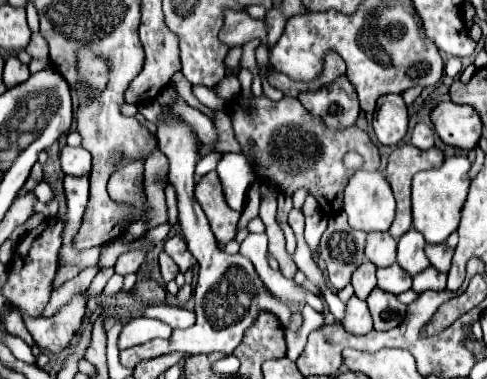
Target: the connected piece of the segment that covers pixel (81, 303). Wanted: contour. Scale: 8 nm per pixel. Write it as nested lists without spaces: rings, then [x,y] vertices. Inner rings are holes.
[[[79,292],[73,298],[73,302],[69,302],[69,306],[65,306],[65,310],[57,312],[57,316],[31,318],[31,316],[23,314],[23,320],[25,320],[27,330],[33,336],[35,344],[41,350],[57,354],[71,344],[73,336],[81,328],[83,316],[85,316],[85,298],[83,298],[83,292]]]

